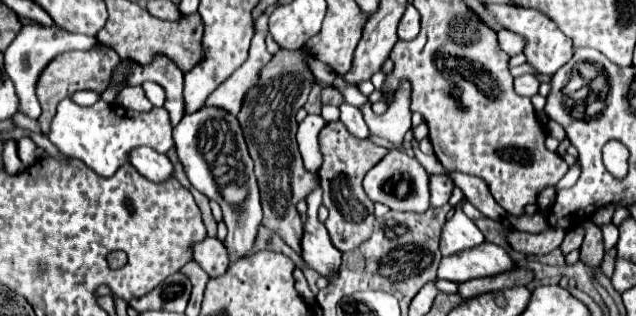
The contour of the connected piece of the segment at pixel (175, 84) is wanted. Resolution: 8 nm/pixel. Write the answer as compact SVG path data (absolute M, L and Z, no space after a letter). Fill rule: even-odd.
M157 56L151 66L133 64L133 74L129 84L141 84L143 80L153 80L165 90L165 110L169 112L169 120L173 120L173 128L183 118L183 74L181 70L165 56Z

